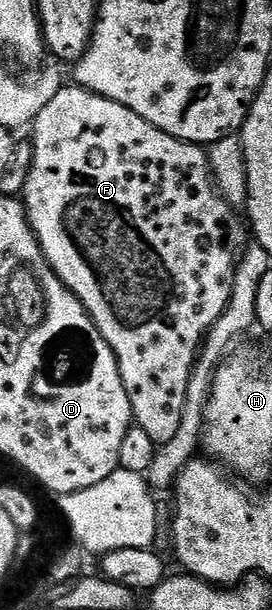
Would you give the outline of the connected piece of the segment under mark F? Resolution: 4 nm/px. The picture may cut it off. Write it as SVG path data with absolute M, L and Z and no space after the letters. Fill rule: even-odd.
M75 83L65 84L36 116L35 129L36 134L31 134L30 137L33 145L33 165L30 167L29 178L26 179L22 194L24 208L28 210L28 222L31 223L34 235L42 247L44 258L50 263L58 279L62 279L64 286L77 297L82 307L86 307L102 339L106 339L106 343L114 351L122 383L130 399L134 424L142 427L142 431L146 431L146 435L154 439L157 447L162 446L174 438L179 423L182 422L182 411L187 401L187 384L190 383L192 368L195 367L197 354L205 343L208 330L223 318L229 303L232 302L236 266L250 241L249 226L245 218L236 214L239 212L216 188L208 154L201 146L174 139L174 135L166 135L166 131L154 127L154 123L146 123L142 115L134 115L130 107L122 107L122 103L114 103L114 99L106 99Z

